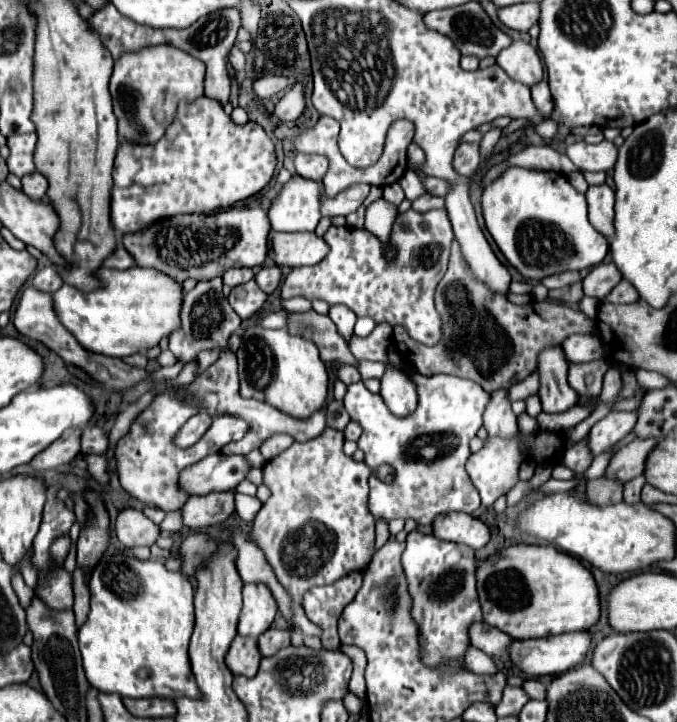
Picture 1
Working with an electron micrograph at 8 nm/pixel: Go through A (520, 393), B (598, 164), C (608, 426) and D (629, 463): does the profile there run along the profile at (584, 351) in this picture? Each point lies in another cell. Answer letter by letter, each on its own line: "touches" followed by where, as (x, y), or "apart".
A: apart
B: apart
C: apart
D: apart

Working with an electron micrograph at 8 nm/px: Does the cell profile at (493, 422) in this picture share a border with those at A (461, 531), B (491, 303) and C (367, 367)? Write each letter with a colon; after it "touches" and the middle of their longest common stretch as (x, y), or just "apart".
A: apart
B: touches (499, 391)
C: apart

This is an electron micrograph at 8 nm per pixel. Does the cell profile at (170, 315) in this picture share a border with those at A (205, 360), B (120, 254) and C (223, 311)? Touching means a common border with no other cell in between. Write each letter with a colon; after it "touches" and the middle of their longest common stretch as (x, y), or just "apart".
A: apart
B: touches (116, 268)
C: touches (179, 315)

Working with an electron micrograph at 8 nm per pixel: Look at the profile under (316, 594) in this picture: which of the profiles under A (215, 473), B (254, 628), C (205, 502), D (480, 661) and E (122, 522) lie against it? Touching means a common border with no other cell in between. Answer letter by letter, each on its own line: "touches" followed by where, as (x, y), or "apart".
A: apart
B: apart
C: apart
D: apart
E: apart

